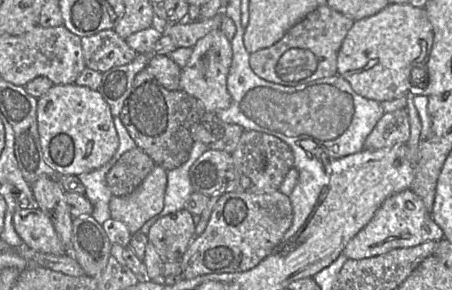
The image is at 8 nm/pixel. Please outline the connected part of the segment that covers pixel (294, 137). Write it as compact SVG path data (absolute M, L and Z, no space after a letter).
M245 27L236 28L231 40L233 58L227 77L227 90L232 104L228 109L218 110L216 114L223 122L276 136L291 147L298 181L289 195L293 222L284 235L285 241L291 239L310 218L319 203L320 195L328 185L332 163L365 149L367 137L385 112L380 102L357 94L339 75L296 87L260 78L249 64L250 53L243 41Z

